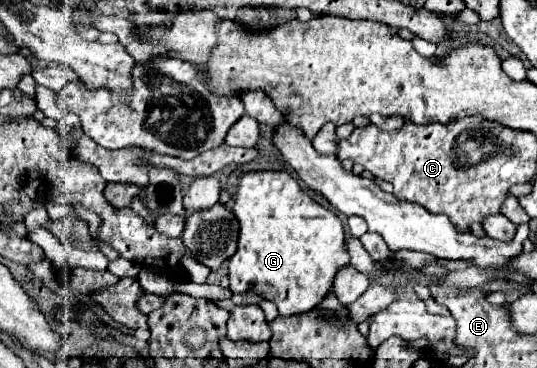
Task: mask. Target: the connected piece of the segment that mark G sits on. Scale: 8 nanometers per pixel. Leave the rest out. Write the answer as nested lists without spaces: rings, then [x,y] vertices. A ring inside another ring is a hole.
[[[249,171],[249,173],[243,173],[237,181],[237,187],[235,187],[235,193],[233,193],[233,215],[237,217],[239,221],[239,241],[237,241],[237,251],[235,255],[229,259],[229,287],[233,293],[245,293],[245,291],[253,291],[257,295],[261,295],[263,299],[269,299],[273,301],[277,307],[279,307],[279,315],[297,315],[297,313],[305,313],[305,311],[311,311],[313,307],[317,307],[323,297],[327,295],[327,291],[331,289],[333,285],[333,277],[335,273],[349,263],[349,253],[345,249],[345,239],[343,239],[343,223],[341,219],[329,211],[327,207],[319,205],[315,199],[311,199],[299,185],[297,181],[287,173],[287,171]],[[271,181],[279,181],[279,189],[271,189]]]

